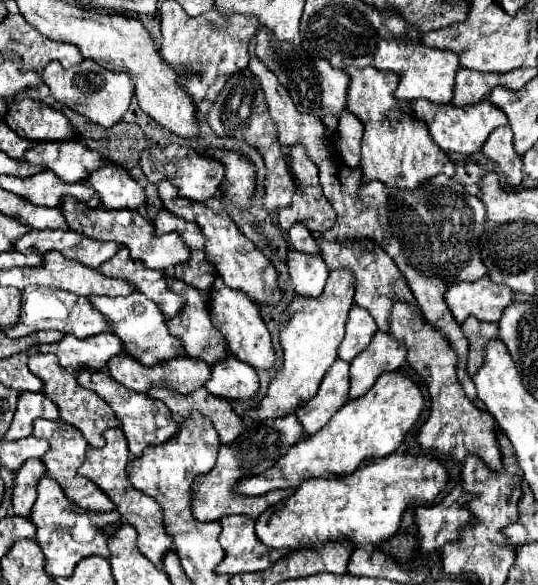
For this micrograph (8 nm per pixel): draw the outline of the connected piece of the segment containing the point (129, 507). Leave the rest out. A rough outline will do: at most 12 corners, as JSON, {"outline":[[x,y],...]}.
{"outline":[[104,432],[80,474],[138,530],[138,548],[156,568],[174,548],[162,508],[130,484],[128,440]]}

